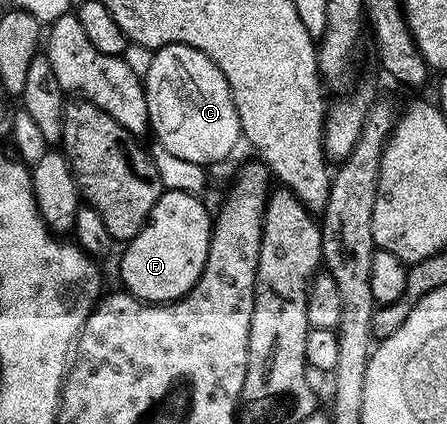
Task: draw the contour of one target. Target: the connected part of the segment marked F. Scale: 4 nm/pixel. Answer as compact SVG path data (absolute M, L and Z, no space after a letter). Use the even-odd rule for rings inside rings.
M165 189L158 203L154 203L154 211L150 211L148 221L138 231L132 241L123 246L124 254L120 257L120 277L124 280L123 288L133 297L145 303L167 303L185 297L194 287L194 283L202 275L204 264L208 258L208 244L212 238L213 218L208 217L208 209L200 202L195 193Z

